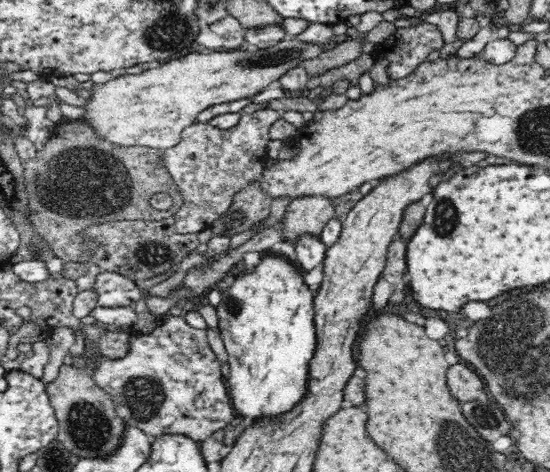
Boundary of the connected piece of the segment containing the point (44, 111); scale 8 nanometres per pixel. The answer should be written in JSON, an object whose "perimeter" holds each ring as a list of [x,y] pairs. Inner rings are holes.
{"perimeter":[[[31,99],[26,100],[25,103],[23,116],[28,120],[27,138],[36,150],[42,150],[55,133],[57,123],[49,119],[50,109],[48,107],[35,107]]]}

